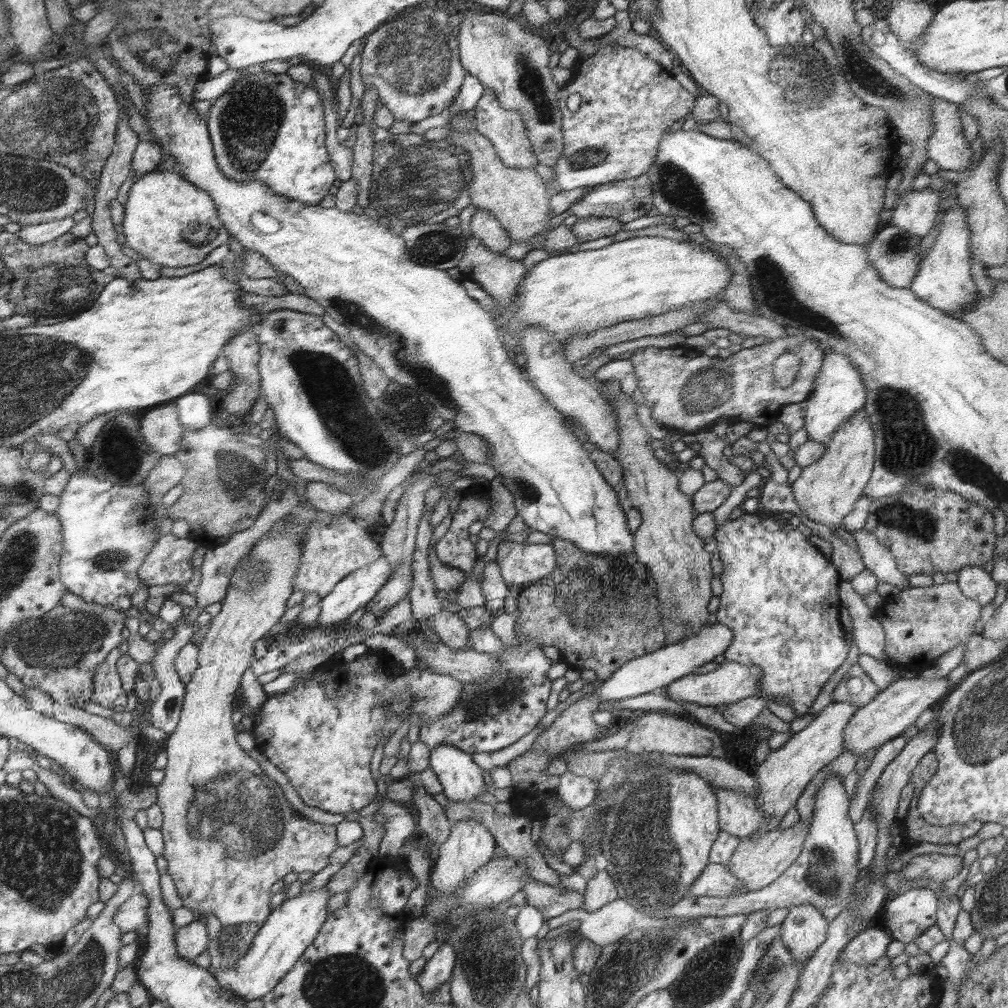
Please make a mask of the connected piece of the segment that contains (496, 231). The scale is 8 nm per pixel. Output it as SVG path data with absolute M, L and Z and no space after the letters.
M477 210L476 214L472 216L470 230L473 237L478 238L482 245L492 249L493 252L498 252L498 254L506 254L513 242L508 230L488 210Z

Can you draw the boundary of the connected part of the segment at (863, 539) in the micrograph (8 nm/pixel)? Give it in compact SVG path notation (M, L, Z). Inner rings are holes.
M866 529L853 530L849 533L857 542L857 550L861 554L865 569L876 575L879 582L892 584L896 591L909 587L907 576L897 569L894 555L884 543L874 536L874 533Z

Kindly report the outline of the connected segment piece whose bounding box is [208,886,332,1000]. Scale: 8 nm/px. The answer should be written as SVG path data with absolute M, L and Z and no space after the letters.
M326 886L301 892L299 896L286 899L280 906L274 908L265 923L258 929L250 950L232 966L208 970L216 977L222 988L229 989L241 1000L258 1000L268 995L281 980L300 962L306 948L313 943L321 932L329 914L327 911L328 895Z

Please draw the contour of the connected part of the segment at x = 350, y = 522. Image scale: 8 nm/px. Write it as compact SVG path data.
M350 515L334 517L330 524L324 521L308 526L301 548L301 564L293 580L294 590L317 592L324 598L337 587L345 576L376 563L383 555L381 545L372 539L370 529Z

